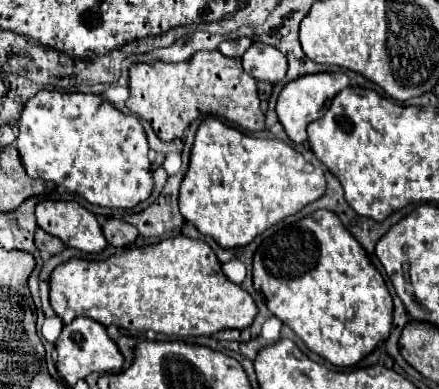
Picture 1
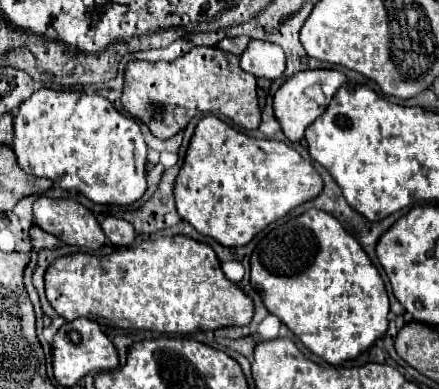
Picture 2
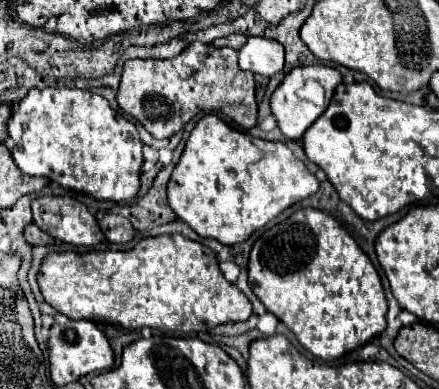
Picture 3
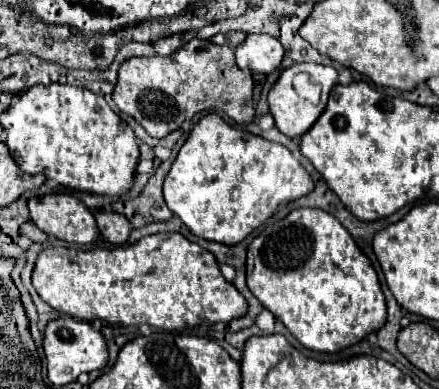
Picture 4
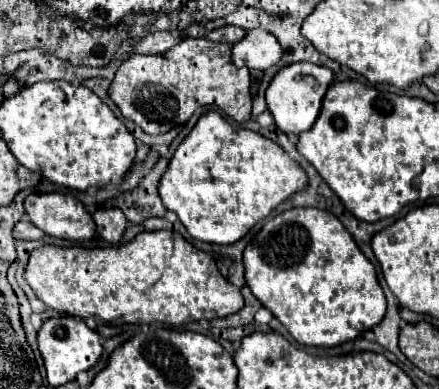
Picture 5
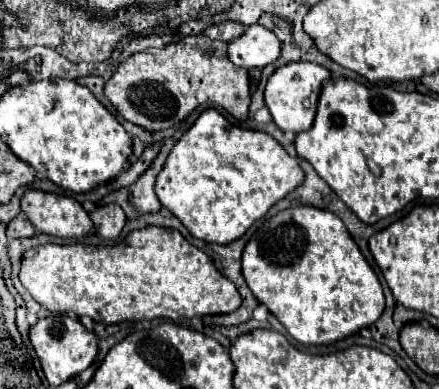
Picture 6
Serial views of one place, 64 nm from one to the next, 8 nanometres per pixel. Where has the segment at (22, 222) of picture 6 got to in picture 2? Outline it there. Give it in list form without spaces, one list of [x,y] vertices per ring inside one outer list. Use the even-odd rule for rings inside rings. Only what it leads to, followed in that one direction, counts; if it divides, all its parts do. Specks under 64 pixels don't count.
[[[36,224],[30,230],[30,238],[32,238],[32,246],[36,250],[54,250],[58,246],[58,238],[44,232],[44,230],[40,230]]]

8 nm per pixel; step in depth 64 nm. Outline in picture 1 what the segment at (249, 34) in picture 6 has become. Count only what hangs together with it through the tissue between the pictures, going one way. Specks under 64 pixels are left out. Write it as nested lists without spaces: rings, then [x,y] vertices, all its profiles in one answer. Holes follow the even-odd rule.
[[[254,42],[242,56],[242,66],[260,82],[276,84],[286,76],[286,56],[268,44]]]

